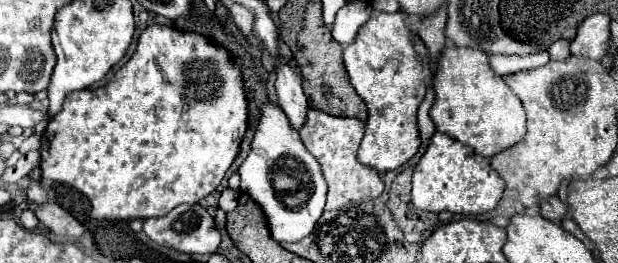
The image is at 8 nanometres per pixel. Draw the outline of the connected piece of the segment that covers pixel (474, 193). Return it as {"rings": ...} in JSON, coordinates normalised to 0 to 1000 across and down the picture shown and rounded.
{"rings":[[[704,502],[688,586],[668,646],[665,760],[672,791],[691,806],[733,806],[749,821],[778,821],[794,806],[811,760],[817,692],[801,662],[791,608],[765,586],[759,555],[736,540],[730,517]]]}

